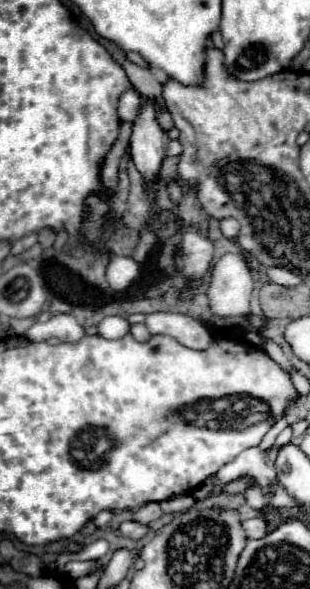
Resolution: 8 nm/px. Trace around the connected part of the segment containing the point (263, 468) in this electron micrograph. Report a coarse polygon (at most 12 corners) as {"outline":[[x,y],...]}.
{"outline":[[260,446],[244,450],[218,470],[212,496],[240,474],[262,486],[276,482]]}

